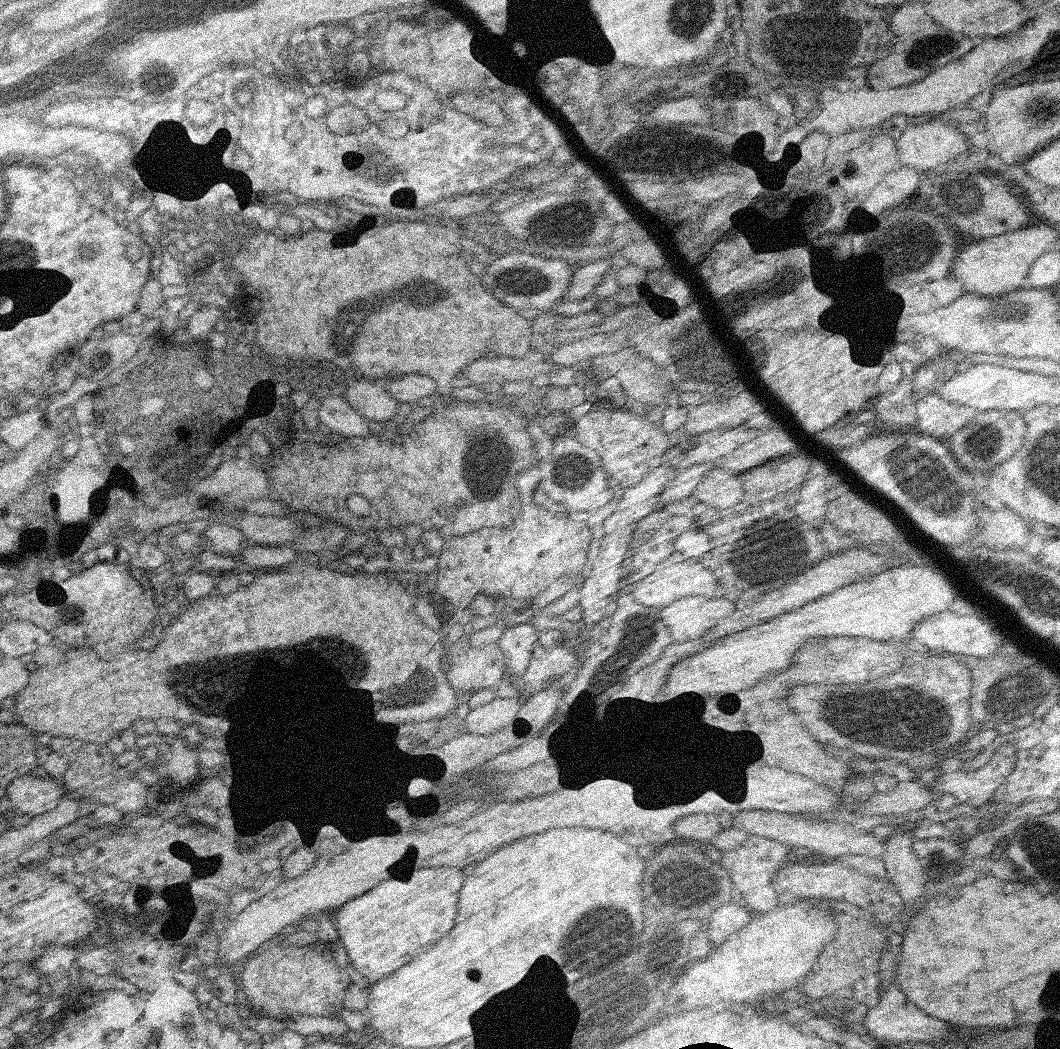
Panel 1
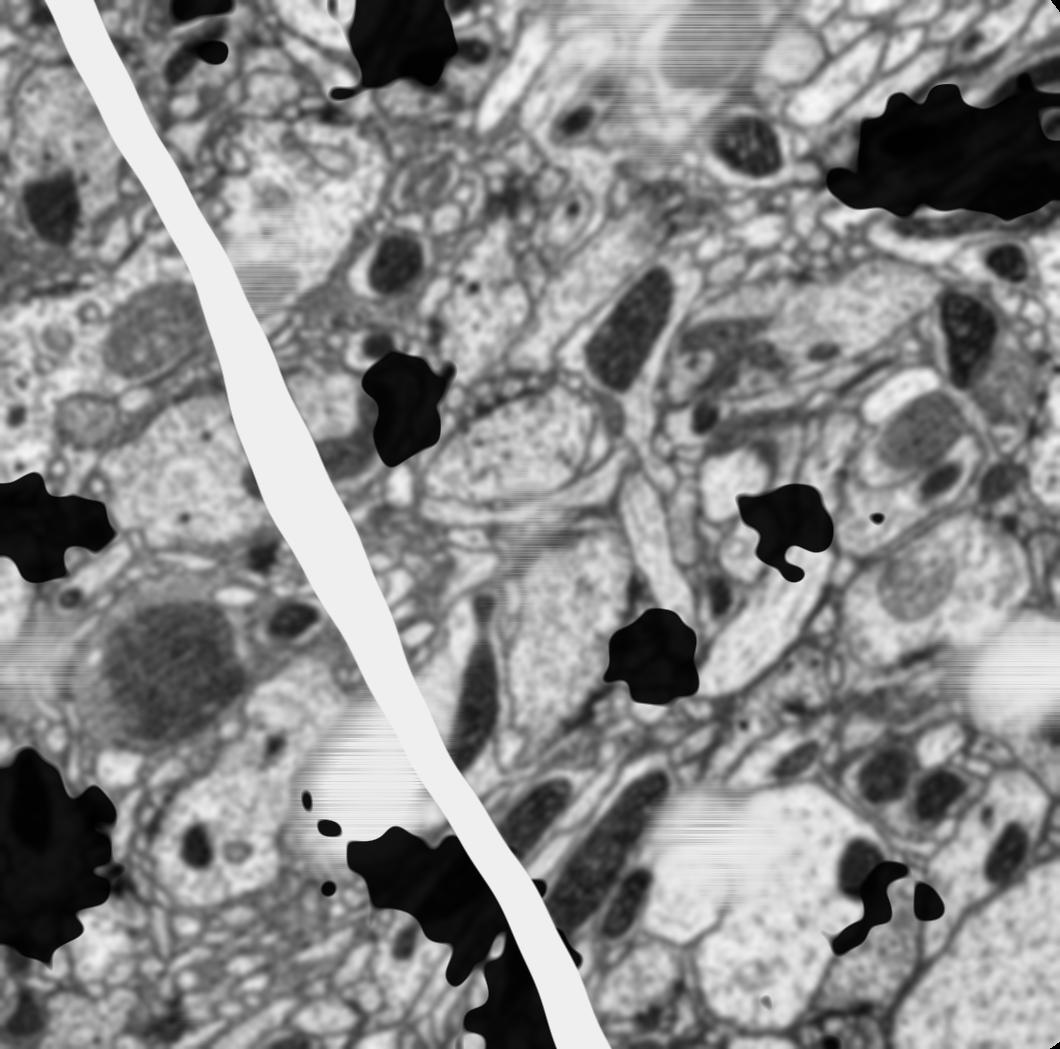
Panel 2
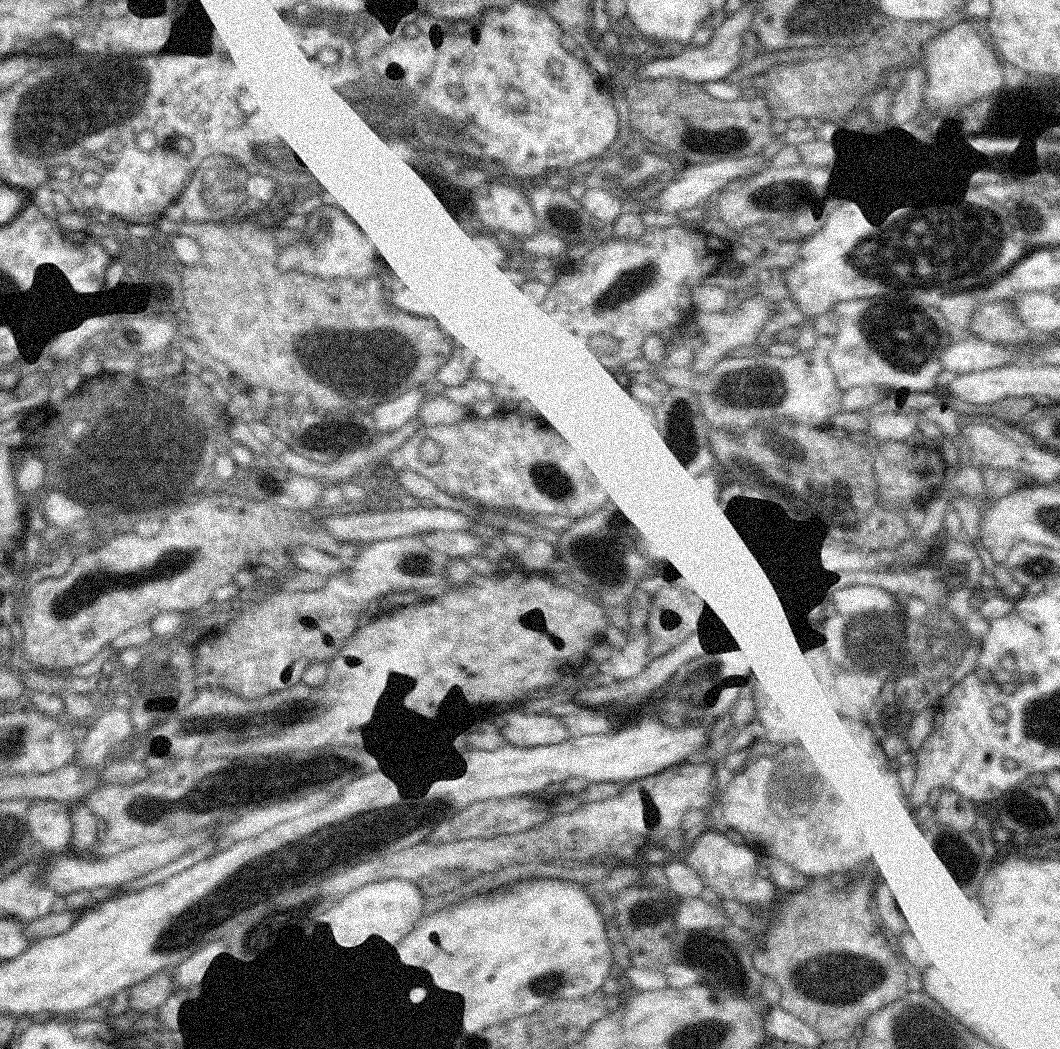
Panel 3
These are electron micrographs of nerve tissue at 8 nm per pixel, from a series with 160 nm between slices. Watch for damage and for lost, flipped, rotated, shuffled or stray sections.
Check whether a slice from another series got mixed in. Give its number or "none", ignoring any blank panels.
none

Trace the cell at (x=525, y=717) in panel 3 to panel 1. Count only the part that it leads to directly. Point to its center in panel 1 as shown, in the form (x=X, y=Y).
(x=491, y=718)

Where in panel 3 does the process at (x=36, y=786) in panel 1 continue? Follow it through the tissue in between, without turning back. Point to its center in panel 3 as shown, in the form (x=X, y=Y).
(x=50, y=823)

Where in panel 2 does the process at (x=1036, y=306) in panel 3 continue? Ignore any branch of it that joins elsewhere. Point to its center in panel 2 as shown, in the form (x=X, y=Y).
(x=841, y=31)

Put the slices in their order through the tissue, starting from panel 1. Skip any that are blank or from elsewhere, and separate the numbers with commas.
1, 2, 3

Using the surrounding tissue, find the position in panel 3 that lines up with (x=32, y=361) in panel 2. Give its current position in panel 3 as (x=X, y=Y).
(x=212, y=107)

